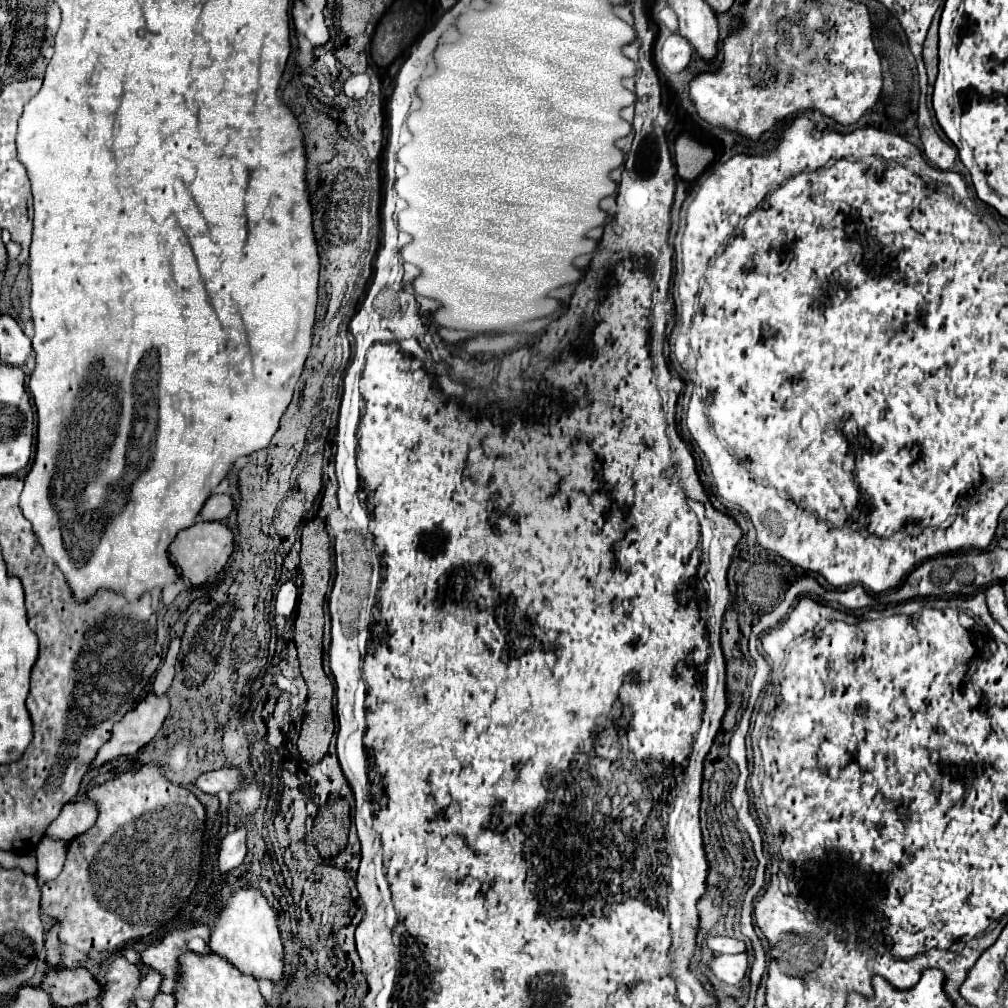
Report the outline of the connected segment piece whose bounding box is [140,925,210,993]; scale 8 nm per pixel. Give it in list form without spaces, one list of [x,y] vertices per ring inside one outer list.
[[[196,925],[190,929],[180,929],[180,931],[170,931],[158,945],[148,947],[140,955],[140,963],[158,971],[162,975],[160,991],[162,993],[172,993],[176,987],[176,969],[178,969],[178,957],[184,951],[194,951],[198,955],[210,953],[210,947],[206,945],[210,937],[210,927],[208,925]]]

